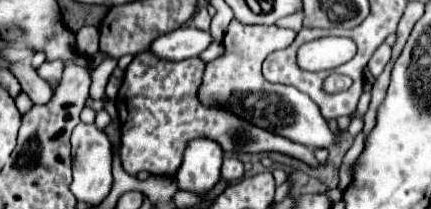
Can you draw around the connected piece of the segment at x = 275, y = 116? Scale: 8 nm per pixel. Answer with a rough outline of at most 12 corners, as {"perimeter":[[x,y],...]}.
{"perimeter":[[233,19],[197,95],[309,147],[331,133],[311,97],[261,75],[295,31]]}

